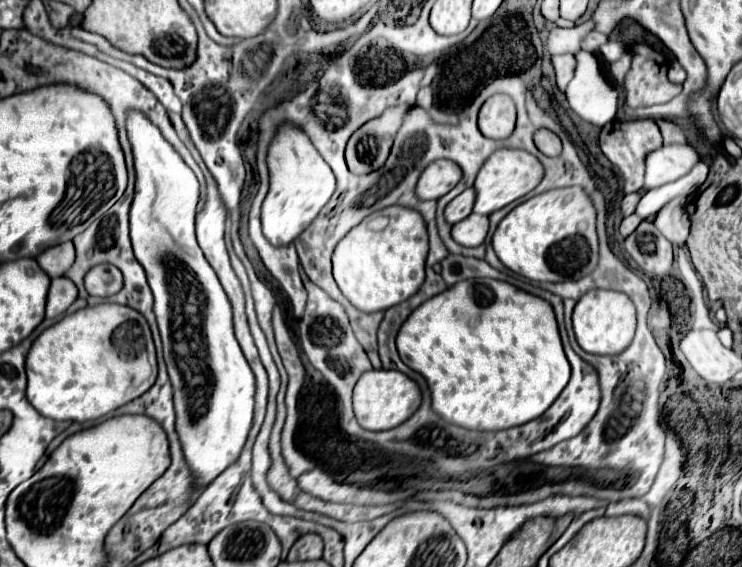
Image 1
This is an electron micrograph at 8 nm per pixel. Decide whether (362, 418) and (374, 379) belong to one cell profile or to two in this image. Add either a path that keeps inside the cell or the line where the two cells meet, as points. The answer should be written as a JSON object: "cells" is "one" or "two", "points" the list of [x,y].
{"cells":"one","points":[[363,398]]}

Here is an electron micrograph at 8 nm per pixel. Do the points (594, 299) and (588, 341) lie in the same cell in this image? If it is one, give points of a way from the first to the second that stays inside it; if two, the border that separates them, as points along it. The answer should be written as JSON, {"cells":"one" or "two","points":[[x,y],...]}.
{"cells":"one","points":[[591,335]]}

